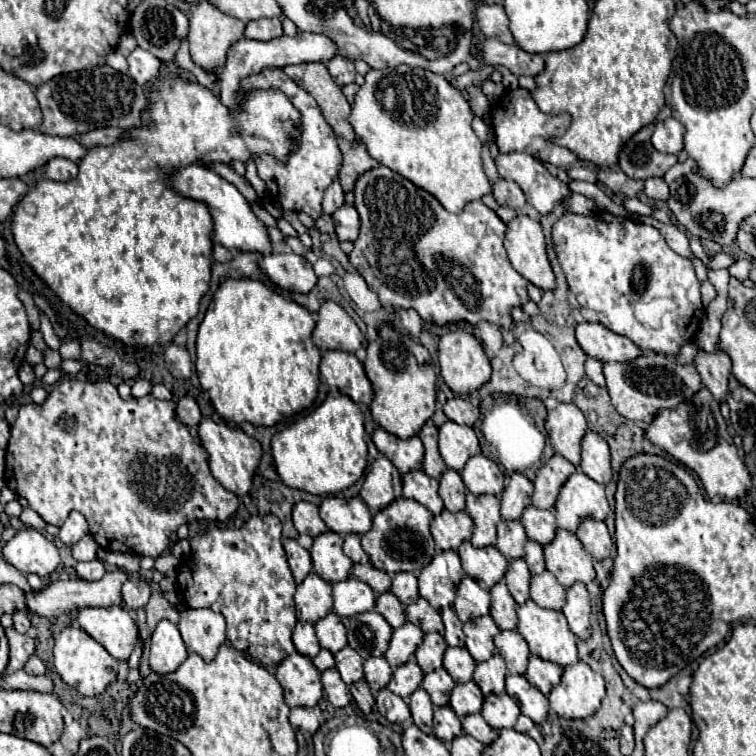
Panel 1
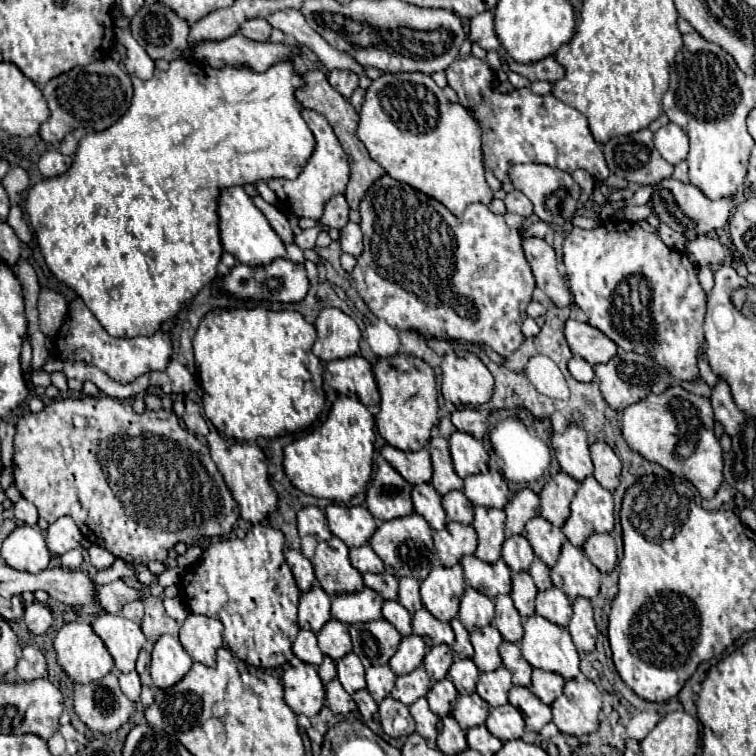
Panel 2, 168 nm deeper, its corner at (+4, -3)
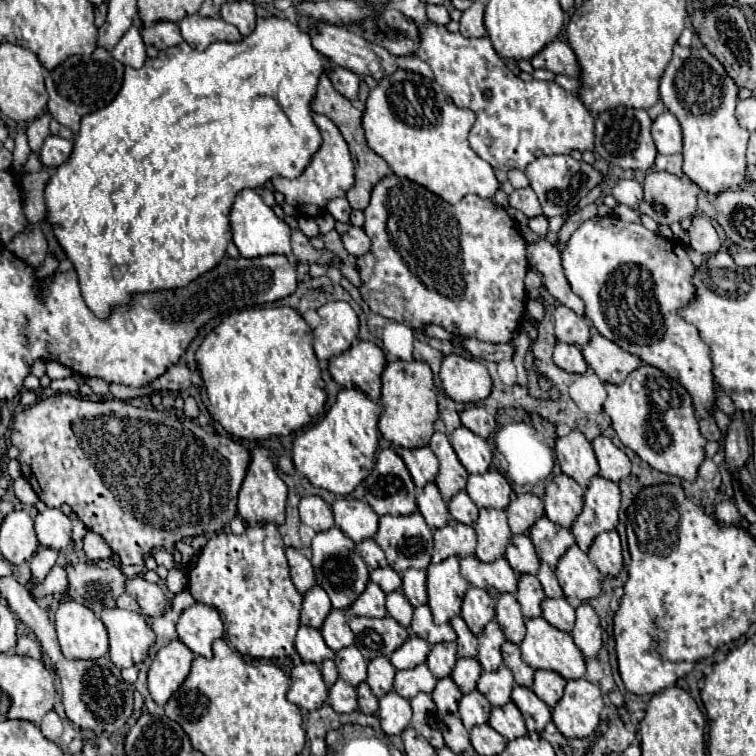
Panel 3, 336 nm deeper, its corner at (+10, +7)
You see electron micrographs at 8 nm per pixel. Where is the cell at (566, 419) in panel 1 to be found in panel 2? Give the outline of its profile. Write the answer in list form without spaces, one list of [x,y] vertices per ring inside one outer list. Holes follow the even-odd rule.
[[[569,426],[565,434],[553,434],[551,446],[561,464],[561,470],[567,472],[577,482],[593,474],[593,460],[589,454],[587,432],[579,426]]]

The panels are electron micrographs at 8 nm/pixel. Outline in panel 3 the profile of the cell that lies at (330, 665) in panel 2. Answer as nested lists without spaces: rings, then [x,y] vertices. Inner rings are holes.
[[[325,660],[325,662],[321,664],[321,672],[323,672],[323,680],[325,680],[327,686],[333,684],[333,680],[337,680],[337,668],[335,668],[333,660]]]

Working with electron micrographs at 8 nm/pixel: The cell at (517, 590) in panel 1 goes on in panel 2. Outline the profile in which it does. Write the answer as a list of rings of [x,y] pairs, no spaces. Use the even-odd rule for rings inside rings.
[[[527,572],[513,574],[513,588],[511,598],[515,602],[515,608],[523,618],[529,618],[535,614],[535,594],[537,594],[535,582],[531,582],[531,576]]]

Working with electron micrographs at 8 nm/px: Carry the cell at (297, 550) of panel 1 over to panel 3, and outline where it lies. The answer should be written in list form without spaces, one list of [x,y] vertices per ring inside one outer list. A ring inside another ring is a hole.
[[[285,548],[287,560],[289,560],[289,568],[291,568],[291,578],[293,584],[297,586],[297,590],[301,594],[305,594],[313,584],[315,584],[315,574],[313,574],[313,566],[309,562],[307,556],[303,556],[299,550],[295,548]]]

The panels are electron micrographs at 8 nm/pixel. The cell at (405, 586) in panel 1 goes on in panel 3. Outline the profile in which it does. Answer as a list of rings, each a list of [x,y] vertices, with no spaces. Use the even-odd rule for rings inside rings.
[[[409,568],[401,574],[403,578],[403,594],[411,602],[411,606],[427,604],[427,592],[425,592],[425,570]]]

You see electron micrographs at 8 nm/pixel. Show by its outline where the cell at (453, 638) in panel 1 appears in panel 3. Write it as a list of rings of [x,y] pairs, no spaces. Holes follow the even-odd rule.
[[[461,616],[451,618],[451,626],[457,632],[457,650],[459,656],[475,656],[477,654],[477,638],[473,632],[469,632],[467,624],[461,620]]]

